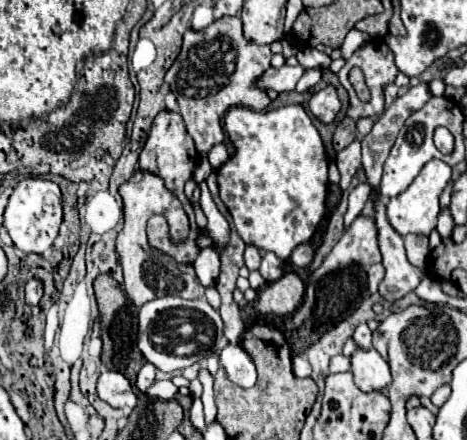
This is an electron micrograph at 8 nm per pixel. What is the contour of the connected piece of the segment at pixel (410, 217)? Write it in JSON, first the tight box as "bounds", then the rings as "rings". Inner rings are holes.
{"bounds":[387,160,451,236],"rings":[[[429,160],[423,170],[417,174],[417,178],[411,182],[411,186],[401,192],[399,196],[393,196],[387,202],[387,218],[391,226],[401,234],[417,234],[417,236],[429,236],[431,230],[437,224],[437,214],[439,214],[439,196],[445,190],[445,186],[451,180],[451,166],[445,164],[443,160]]]}

